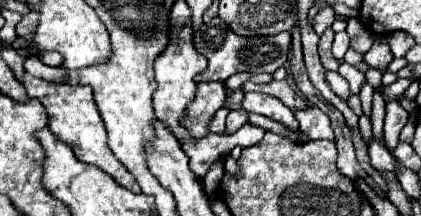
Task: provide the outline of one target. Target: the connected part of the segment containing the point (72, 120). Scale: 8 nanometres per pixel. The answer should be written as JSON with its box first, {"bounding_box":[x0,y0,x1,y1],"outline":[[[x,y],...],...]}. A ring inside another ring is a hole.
{"bounding_box":[22,73,140,193],"outline":[[[24,73],[22,83],[24,83],[28,95],[36,97],[46,107],[46,111],[50,115],[48,129],[60,141],[64,141],[64,143],[68,143],[72,147],[78,161],[96,165],[98,169],[108,173],[118,185],[122,185],[122,187],[126,187],[126,189],[130,189],[134,193],[140,193],[140,187],[134,181],[134,177],[128,173],[126,167],[122,167],[122,163],[114,157],[114,153],[110,151],[110,147],[106,143],[108,141],[106,127],[104,127],[104,121],[102,121],[102,117],[98,113],[98,107],[96,107],[96,101],[94,101],[94,95],[92,95],[90,87],[80,87],[80,85],[70,87],[70,85],[64,85],[64,83],[48,83],[48,81],[42,81],[42,79],[38,79],[38,77],[30,75],[30,73]]]}

